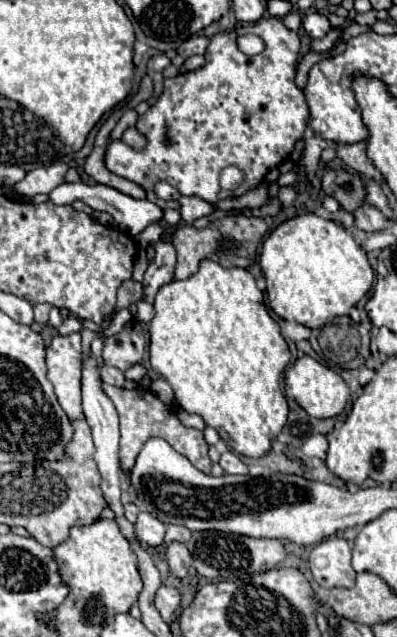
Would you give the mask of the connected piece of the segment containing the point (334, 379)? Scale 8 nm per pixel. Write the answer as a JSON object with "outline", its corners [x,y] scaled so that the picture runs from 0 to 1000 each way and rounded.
{"outline":[[[763,557],[743,567],[743,573],[718,586],[718,617],[723,623],[738,623],[783,655],[824,658],[844,655],[869,642],[869,633],[879,626],[879,608],[874,601],[829,576],[809,573],[778,557]]]}

